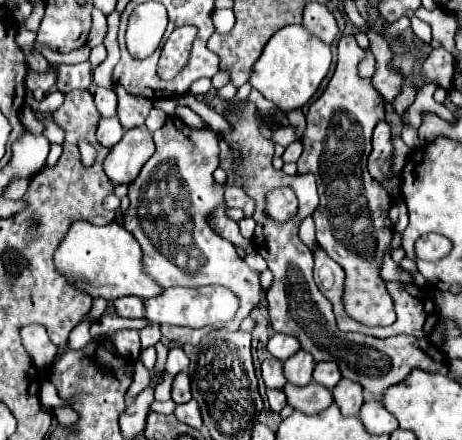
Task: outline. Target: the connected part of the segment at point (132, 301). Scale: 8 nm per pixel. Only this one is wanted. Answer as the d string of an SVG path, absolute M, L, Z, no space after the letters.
M121 297L121 299L115 299L115 311L117 311L117 315L129 317L129 319L145 317L145 305L137 297Z

